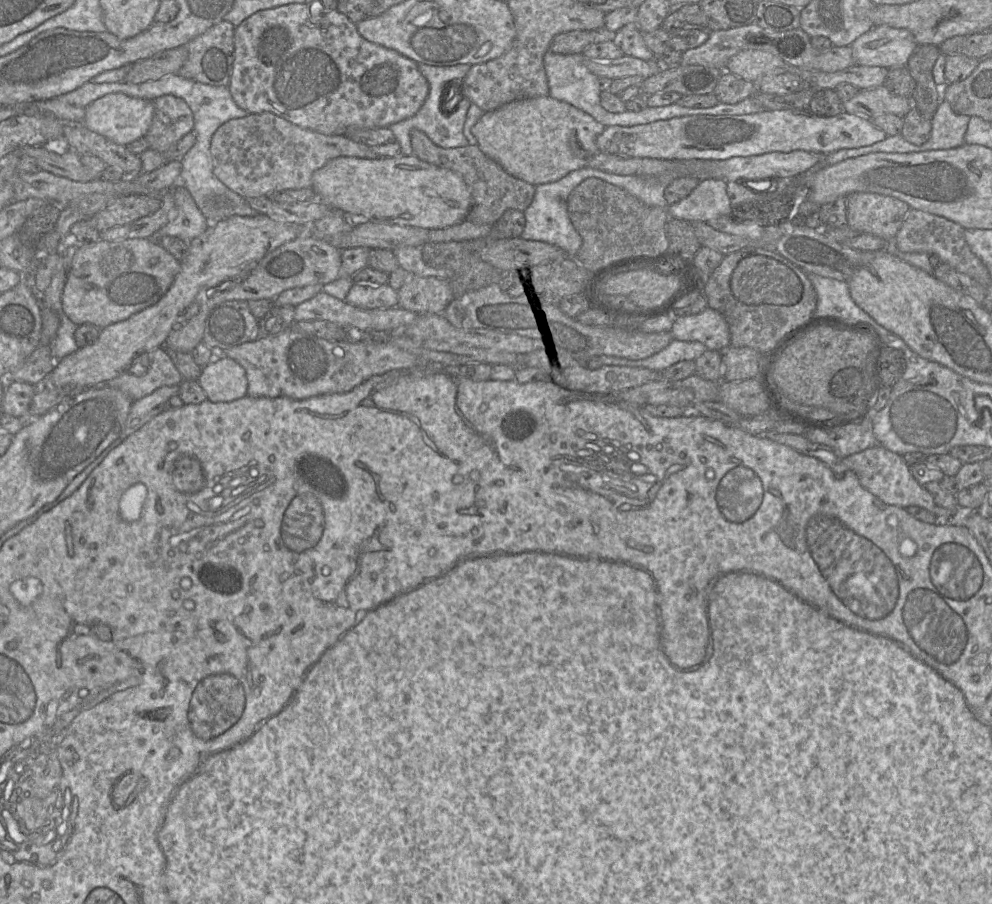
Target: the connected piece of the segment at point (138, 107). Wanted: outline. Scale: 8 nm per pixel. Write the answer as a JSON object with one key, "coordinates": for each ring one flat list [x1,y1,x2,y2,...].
{"coordinates":[[111,93,86,107,83,125,117,144,128,146,147,134,153,115,154,105,152,100,132,97,123,93]]}

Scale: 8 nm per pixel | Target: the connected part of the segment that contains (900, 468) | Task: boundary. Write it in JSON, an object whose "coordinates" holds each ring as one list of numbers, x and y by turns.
{"coordinates":[[878,445,847,456,842,459,842,462,849,470,857,475,863,488,884,503,902,508,919,506,934,514,939,522,962,523,964,512,959,508,958,510,947,510,938,506,933,496,914,479,910,467,907,465,903,456]]}

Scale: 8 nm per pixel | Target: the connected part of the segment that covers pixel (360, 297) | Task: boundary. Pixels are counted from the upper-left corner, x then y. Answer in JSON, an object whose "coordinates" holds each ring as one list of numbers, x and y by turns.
{"coordinates":[[355,283,346,299,348,304,363,309,387,309,398,306,397,291,388,284]]}

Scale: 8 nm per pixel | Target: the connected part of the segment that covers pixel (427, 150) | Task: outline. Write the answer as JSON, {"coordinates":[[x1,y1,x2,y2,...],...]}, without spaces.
{"coordinates":[[410,132,413,154,420,160,459,174,467,184,472,205,466,220,475,224,494,225,508,209,524,212,532,203,535,186,506,172,498,163,487,157,477,145,457,148,442,148,433,143,424,132]]}

